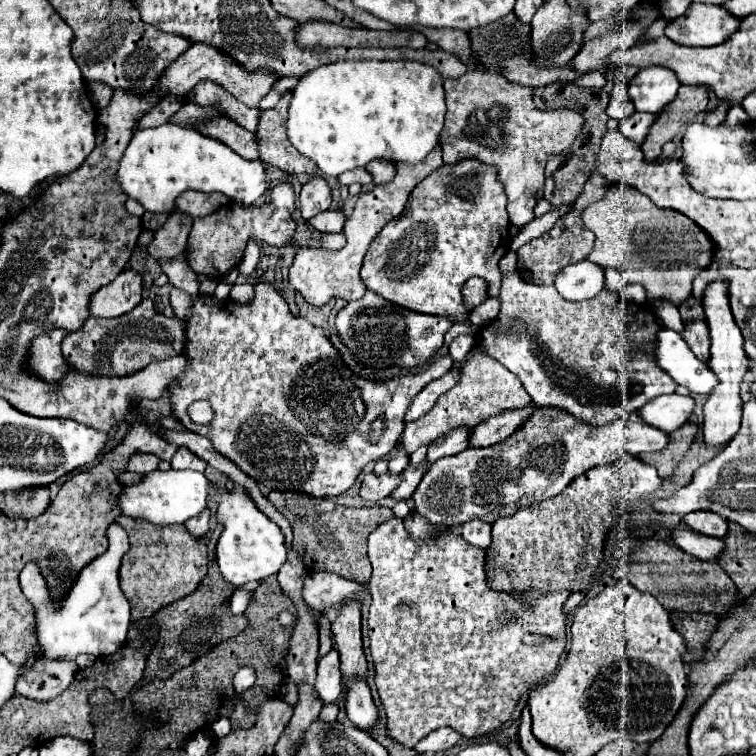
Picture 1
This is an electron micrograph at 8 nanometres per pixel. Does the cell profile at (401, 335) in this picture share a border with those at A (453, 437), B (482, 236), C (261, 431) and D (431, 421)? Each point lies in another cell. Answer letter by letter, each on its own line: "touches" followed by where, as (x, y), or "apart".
A: apart
B: touches (409, 309)
C: touches (425, 363)
D: apart

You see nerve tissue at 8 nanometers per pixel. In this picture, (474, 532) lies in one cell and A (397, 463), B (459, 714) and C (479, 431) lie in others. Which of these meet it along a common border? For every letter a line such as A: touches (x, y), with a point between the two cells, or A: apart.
A: apart
B: touches (469, 541)
C: apart

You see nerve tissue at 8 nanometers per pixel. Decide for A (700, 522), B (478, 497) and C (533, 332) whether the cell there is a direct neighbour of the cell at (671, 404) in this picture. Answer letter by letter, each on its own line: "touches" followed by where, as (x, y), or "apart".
A: apart
B: touches (650, 424)
C: touches (654, 397)

